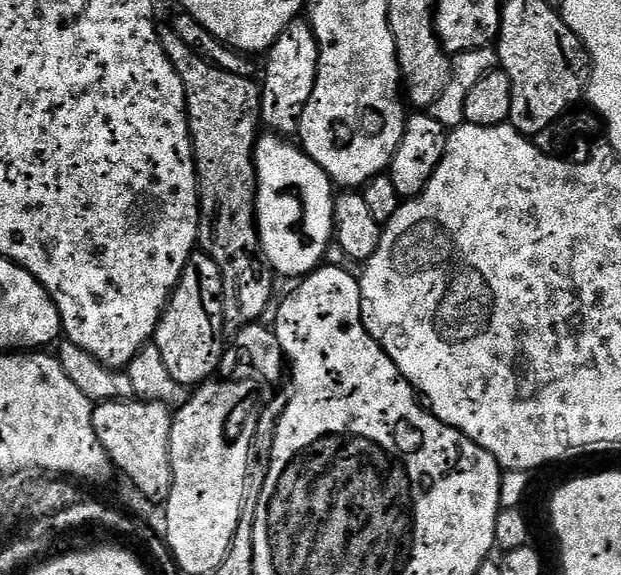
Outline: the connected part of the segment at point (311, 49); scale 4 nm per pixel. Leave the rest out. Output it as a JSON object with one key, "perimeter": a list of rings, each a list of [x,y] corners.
{"perimeter":[[[297,18],[275,39],[275,45],[265,53],[267,69],[261,79],[261,120],[272,133],[291,138],[298,133],[301,114],[313,94],[319,69],[319,44],[306,19]]]}

